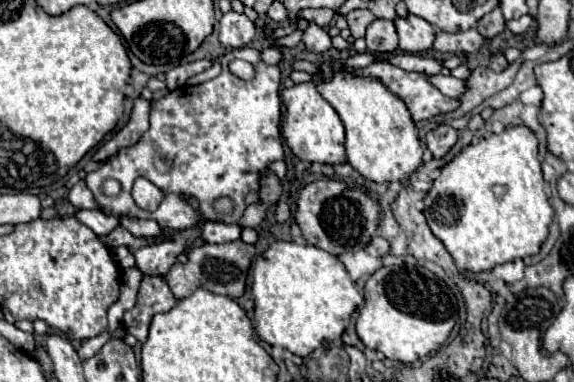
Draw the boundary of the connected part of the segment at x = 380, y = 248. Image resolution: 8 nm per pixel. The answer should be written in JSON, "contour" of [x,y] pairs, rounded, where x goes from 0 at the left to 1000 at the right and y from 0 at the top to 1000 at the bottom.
{"contour":[[[652,615],[648,620],[648,636],[641,636],[638,657],[645,668],[652,668],[652,673],[669,673],[669,668],[679,662],[679,647],[676,647],[676,631],[672,626],[666,626],[662,615]]]}

